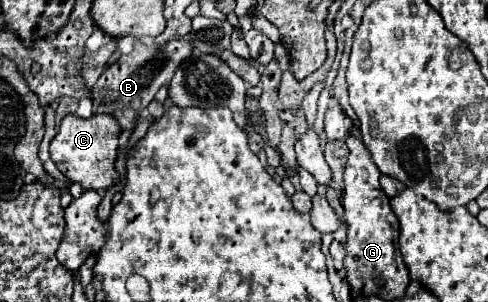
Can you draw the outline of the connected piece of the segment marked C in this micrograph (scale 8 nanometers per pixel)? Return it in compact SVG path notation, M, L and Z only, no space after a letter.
M96 114L88 120L66 116L60 124L58 134L50 142L50 156L58 170L72 182L80 184L84 190L106 190L118 182L118 172L114 164L118 156L120 132L120 124L114 120L114 116Z

